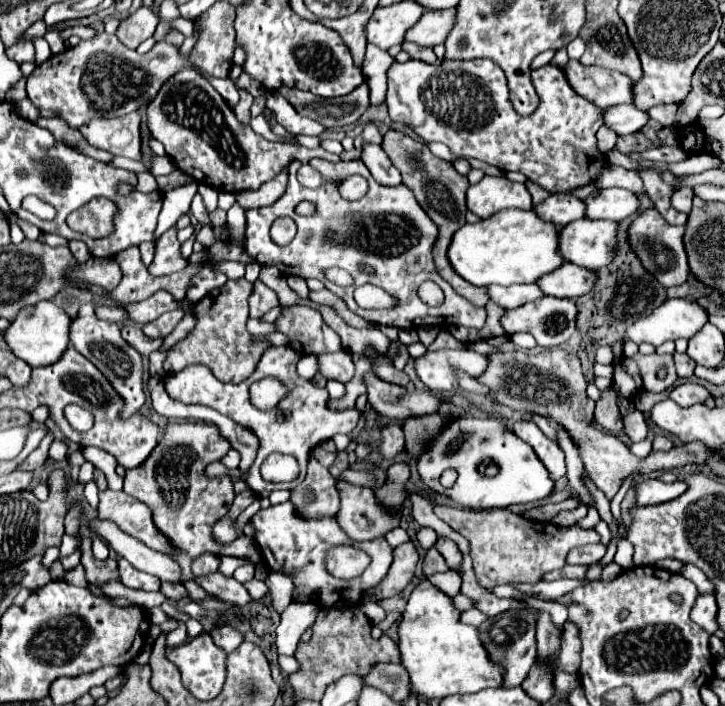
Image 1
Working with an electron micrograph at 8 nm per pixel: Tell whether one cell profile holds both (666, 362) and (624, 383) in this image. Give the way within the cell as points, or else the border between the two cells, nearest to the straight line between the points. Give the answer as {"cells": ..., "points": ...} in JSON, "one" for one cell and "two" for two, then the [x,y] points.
{"cells":"two","points":[[623,357],[623,365],[625,366],[626,371],[637,381],[637,385],[639,387]]}

